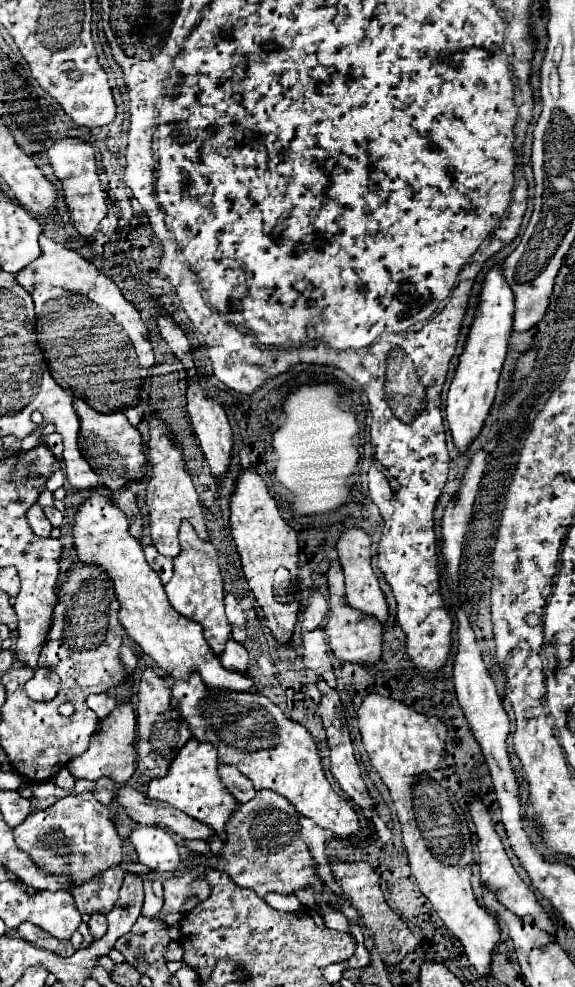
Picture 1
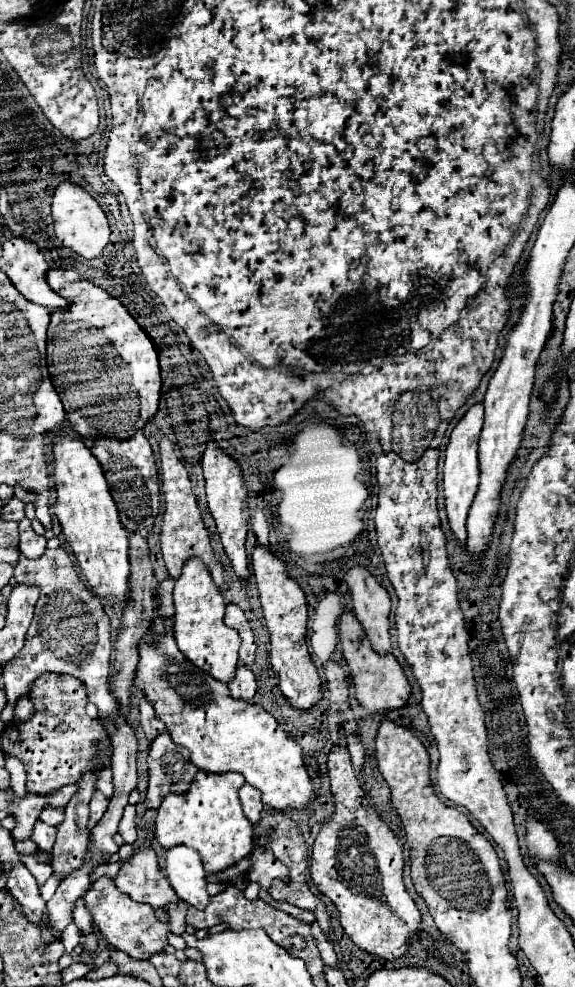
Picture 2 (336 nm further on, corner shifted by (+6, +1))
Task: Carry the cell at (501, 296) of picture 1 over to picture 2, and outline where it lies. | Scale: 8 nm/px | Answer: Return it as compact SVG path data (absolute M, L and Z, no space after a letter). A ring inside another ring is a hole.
M475 403L467 409L463 419L453 427L449 435L449 445L445 449L445 467L443 467L443 489L445 489L445 509L449 517L449 525L453 535L461 545L465 545L467 531L465 531L465 519L469 513L469 507L475 499L477 487L479 487L479 459L477 459L477 443L479 433L483 427L483 403Z

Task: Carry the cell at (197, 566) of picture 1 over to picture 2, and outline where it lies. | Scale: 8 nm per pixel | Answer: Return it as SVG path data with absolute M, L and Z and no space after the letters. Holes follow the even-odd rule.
M189 557L183 565L181 577L175 581L173 589L173 601L175 601L175 633L176 643L181 653L199 669L207 671L215 679L227 683L229 677L233 677L237 667L237 649L239 649L239 633L235 629L229 629L223 623L225 613L225 599L219 591L219 587L213 583L207 567L201 559Z

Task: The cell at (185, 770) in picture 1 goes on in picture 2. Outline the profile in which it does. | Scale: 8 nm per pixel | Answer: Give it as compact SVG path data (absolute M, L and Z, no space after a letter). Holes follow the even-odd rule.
M197 771L187 793L169 793L163 797L155 821L155 837L167 849L187 845L199 851L207 873L227 869L251 853L251 821L243 815L239 789L245 783L241 773L205 773Z

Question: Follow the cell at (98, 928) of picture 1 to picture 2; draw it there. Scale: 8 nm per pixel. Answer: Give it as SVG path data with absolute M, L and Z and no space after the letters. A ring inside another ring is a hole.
M83 899L77 901L77 909L73 911L73 923L81 929L81 933L93 933L93 919L91 919L91 913L85 907Z

